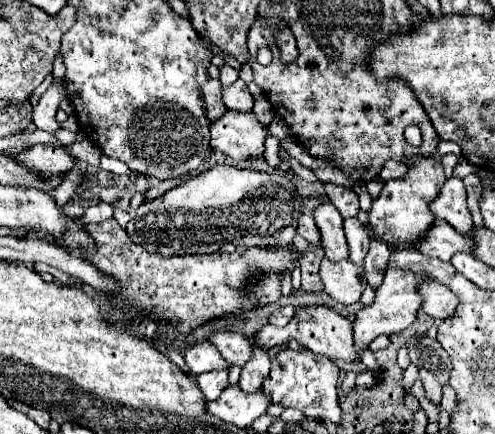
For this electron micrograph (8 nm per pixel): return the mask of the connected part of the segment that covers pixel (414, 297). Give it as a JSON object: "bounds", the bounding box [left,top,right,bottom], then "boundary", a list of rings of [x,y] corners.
{"bounds":[354,268,424,362],"boundary":[[[390,268],[384,274],[384,282],[376,288],[376,298],[370,306],[364,306],[358,310],[356,320],[354,320],[354,348],[356,348],[356,362],[360,362],[362,352],[368,350],[368,344],[380,336],[380,334],[396,334],[406,330],[414,320],[416,320],[416,312],[422,304],[422,298],[418,294],[418,284],[420,280],[424,280],[424,276],[416,276],[412,272],[406,270],[398,270],[398,268]]]}

